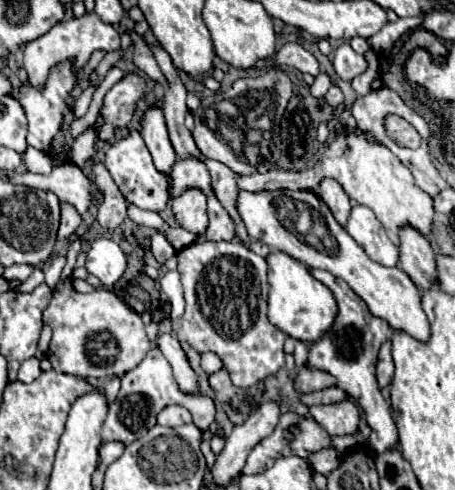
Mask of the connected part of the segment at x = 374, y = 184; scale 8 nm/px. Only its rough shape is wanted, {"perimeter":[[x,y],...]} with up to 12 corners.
{"perimeter":[[337,127],[305,171],[239,175],[247,191],[315,189],[331,177],[389,239],[431,233],[433,199],[361,131]]}

